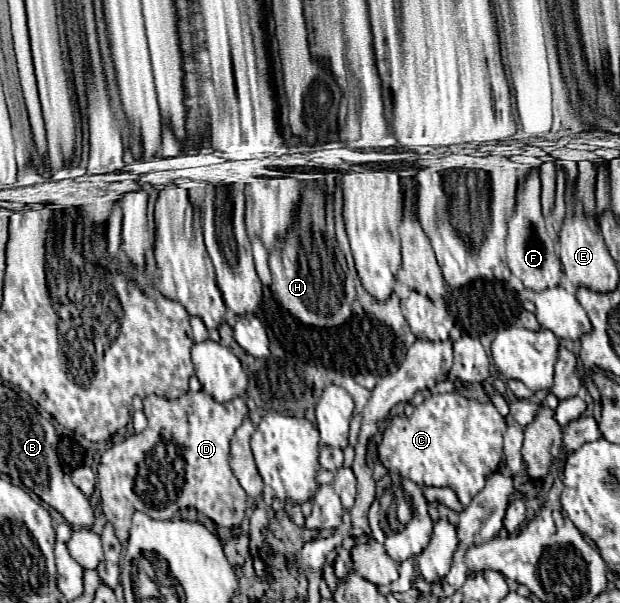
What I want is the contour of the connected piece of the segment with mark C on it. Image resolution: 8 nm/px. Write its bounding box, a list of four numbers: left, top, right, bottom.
[378,393,510,507]

